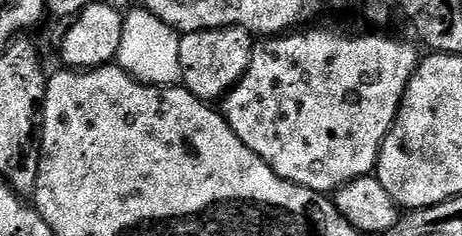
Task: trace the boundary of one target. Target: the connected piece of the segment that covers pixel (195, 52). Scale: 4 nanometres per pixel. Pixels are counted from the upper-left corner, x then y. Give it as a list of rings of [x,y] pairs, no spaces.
[[[228,26],[222,30],[200,30],[182,37],[179,58],[181,60],[181,82],[196,98],[210,104],[224,99],[247,72],[253,56],[254,35],[239,26]]]

